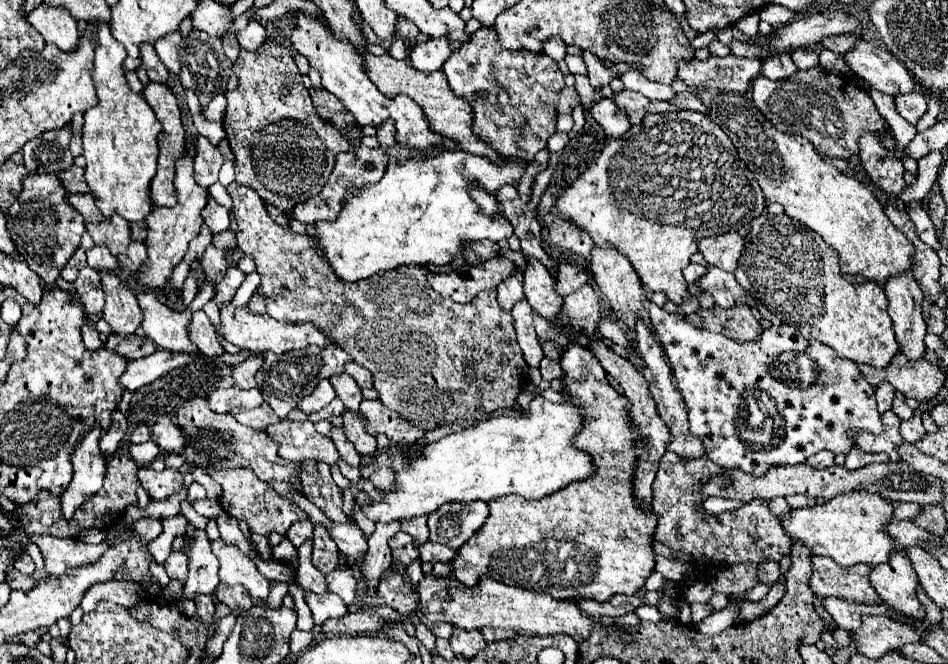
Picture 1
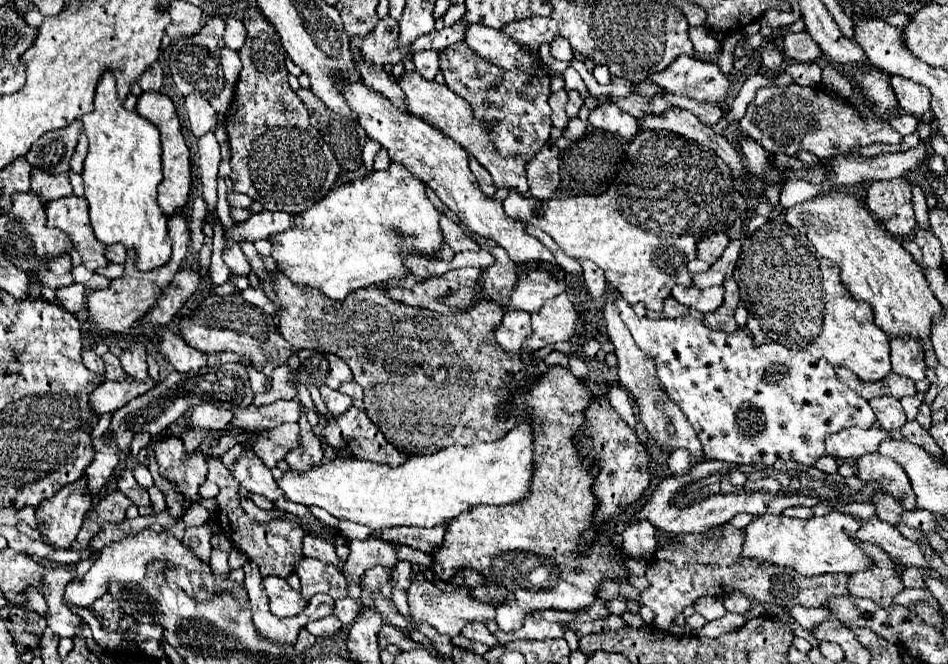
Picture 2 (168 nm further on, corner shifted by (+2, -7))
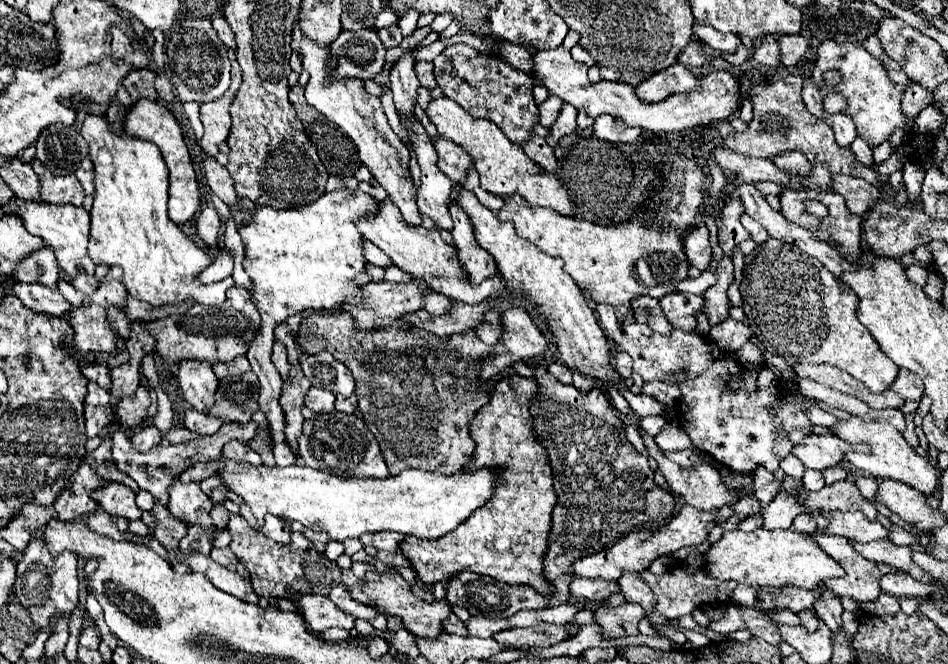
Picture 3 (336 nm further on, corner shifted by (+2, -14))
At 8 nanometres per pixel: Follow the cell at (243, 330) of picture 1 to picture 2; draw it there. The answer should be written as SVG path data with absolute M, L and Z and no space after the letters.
M232 293L224 297L208 295L190 317L182 319L180 335L188 345L192 345L194 349L200 349L202 353L232 351L246 357L268 379L272 371L278 365L284 365L294 353L290 343L284 341L284 337L278 333L274 325L274 317L260 311L260 307L246 303L240 293Z

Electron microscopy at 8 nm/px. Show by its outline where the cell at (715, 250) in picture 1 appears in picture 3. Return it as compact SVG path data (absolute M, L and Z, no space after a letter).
M696 224L694 230L682 240L684 254L688 262L700 270L706 270L712 260L712 248L710 248L710 238L708 238L708 228L704 224Z

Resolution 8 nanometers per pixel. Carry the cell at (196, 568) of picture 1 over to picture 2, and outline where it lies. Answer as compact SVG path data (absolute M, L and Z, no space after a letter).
M212 519L208 523L204 523L202 527L188 527L186 533L184 533L184 547L188 547L190 551L194 551L194 555L202 561L202 563L208 563L210 559L210 553L212 553L212 547L210 547L210 537L212 533L216 531L216 527L210 527L210 525L216 525Z

